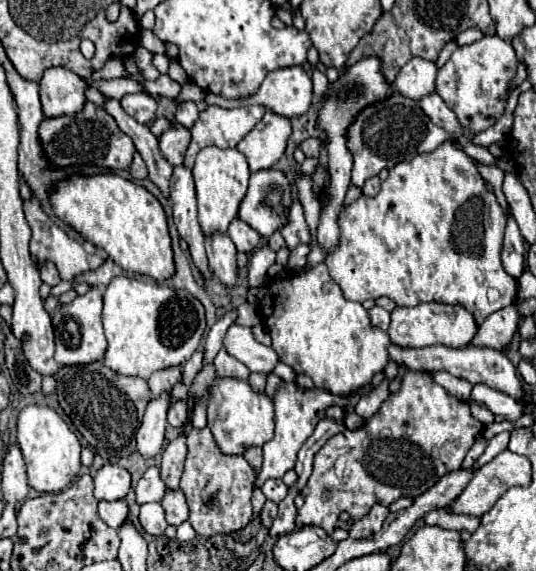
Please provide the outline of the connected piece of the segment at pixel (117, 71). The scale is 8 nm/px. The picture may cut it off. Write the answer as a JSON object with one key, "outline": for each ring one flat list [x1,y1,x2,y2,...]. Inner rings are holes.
{"outline":[[112,57,106,61,106,65,92,73,92,79,118,79,124,75,124,65,120,57]]}

